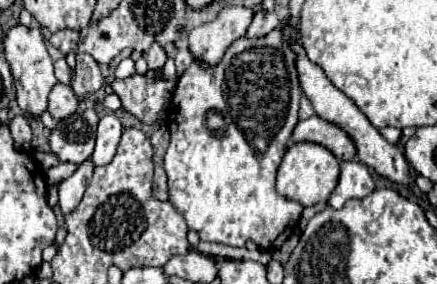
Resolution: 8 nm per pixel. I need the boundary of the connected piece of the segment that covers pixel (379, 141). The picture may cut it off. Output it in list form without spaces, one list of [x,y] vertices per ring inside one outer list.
[[[292,42],[292,48],[296,50],[298,58],[296,58],[296,66],[298,66],[298,76],[300,76],[300,86],[302,86],[302,92],[310,98],[316,114],[328,122],[334,122],[338,124],[342,130],[346,130],[354,144],[356,144],[356,150],[358,150],[358,158],[362,164],[366,164],[368,168],[376,170],[382,178],[388,178],[392,180],[394,184],[400,184],[404,188],[408,188],[412,184],[412,172],[408,168],[408,162],[404,158],[404,154],[400,152],[400,148],[396,144],[390,144],[388,140],[384,140],[380,136],[380,132],[368,122],[368,118],[354,106],[354,102],[350,98],[346,98],[326,76],[324,72],[312,64],[308,58],[306,58],[306,52],[302,48],[300,42]]]

